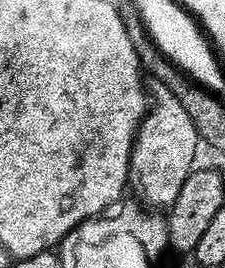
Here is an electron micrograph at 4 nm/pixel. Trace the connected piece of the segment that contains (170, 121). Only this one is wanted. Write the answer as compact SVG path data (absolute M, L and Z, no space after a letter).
M151 79L148 84L148 107L146 116L140 122L138 133L134 136L134 149L130 151L130 175L128 188L138 195L139 205L147 204L150 208L162 208L169 210L172 202L176 202L176 194L180 194L180 186L184 186L184 178L194 171L198 156L200 141L196 126L192 126L192 118L184 111L184 106L172 95L172 93L160 81Z

